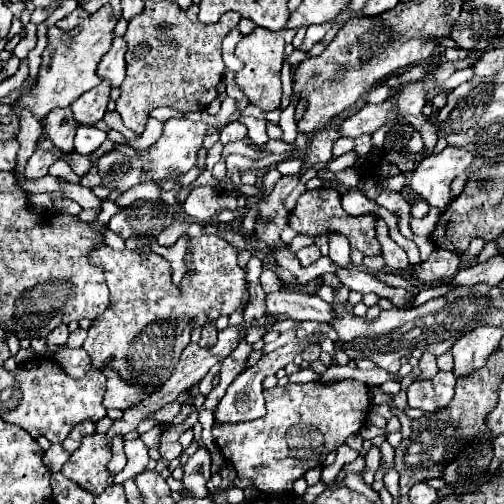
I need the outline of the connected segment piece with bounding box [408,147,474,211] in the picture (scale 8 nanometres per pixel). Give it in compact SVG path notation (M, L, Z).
M446 147L440 155L424 157L418 167L410 173L410 191L424 197L432 207L438 207L444 211L448 207L450 199L450 183L456 175L464 173L474 159L472 153L458 149L458 147Z

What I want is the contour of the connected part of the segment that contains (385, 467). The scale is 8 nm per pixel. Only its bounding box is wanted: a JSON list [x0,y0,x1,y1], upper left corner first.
[376,441,394,481]

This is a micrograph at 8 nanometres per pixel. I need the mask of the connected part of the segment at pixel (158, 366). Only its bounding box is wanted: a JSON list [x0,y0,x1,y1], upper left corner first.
[84,235,248,389]

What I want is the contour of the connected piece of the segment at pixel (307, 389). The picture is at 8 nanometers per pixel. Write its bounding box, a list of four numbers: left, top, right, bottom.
[214,379,370,493]

